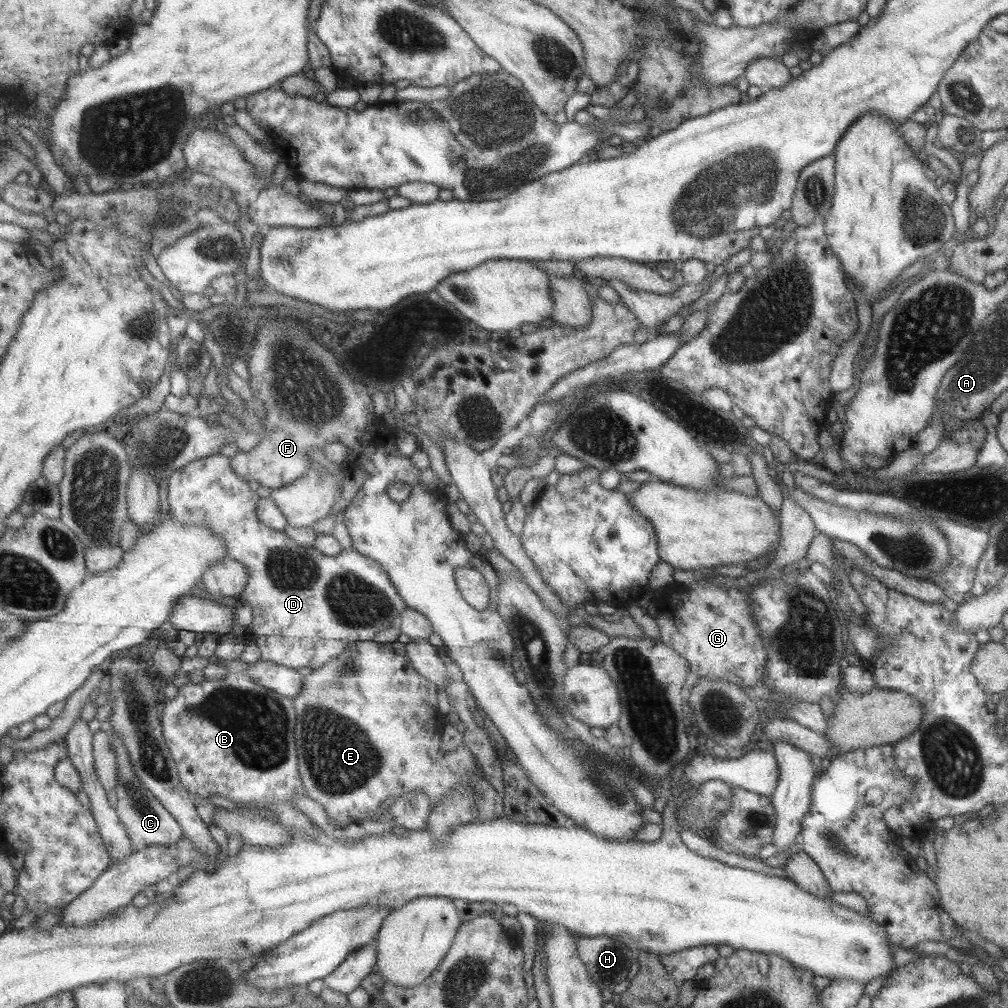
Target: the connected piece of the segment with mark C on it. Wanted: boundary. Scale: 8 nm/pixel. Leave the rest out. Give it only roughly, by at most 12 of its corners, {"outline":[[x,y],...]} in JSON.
{"outline":[[122,738],[118,811],[134,850],[179,844],[183,827],[137,776]]}

